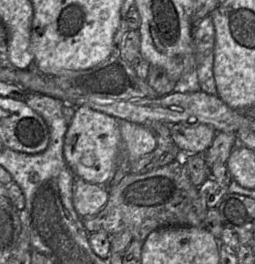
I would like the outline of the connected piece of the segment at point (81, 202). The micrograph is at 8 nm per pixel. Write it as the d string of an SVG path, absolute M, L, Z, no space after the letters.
M75 177L72 204L81 218L97 215L106 205L108 198L107 186L89 183Z

